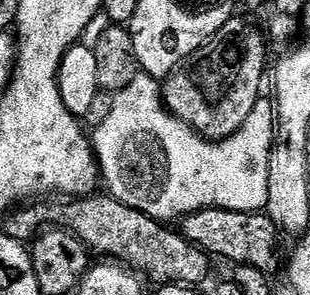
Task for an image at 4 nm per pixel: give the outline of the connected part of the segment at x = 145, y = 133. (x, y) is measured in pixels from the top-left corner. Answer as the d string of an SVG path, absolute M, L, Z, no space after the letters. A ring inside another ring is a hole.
M139 73L124 90L114 95L114 99L109 116L105 116L102 124L93 130L93 149L110 197L164 224L174 223L174 218L176 221L182 219L184 214L192 214L210 206L250 214L266 207L269 156L275 135L275 107L270 101L260 100L253 112L249 112L249 120L245 120L245 124L241 124L233 136L221 142L212 142L199 137L192 126L186 126L171 114L163 101L160 83L147 74Z

